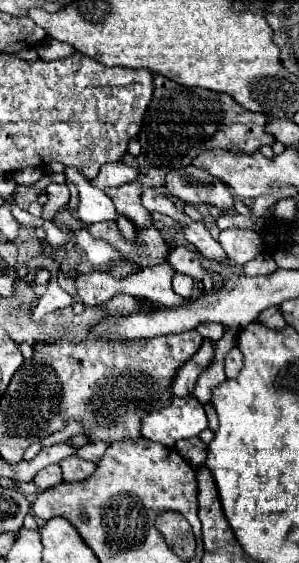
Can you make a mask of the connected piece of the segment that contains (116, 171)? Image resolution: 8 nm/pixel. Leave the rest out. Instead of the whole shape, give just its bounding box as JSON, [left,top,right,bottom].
[91,161,138,189]

